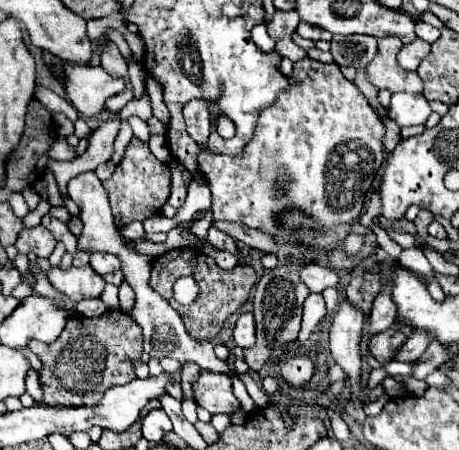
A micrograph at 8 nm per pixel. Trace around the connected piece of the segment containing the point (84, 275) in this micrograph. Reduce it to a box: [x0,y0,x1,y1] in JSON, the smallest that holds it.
[46,264,106,302]

